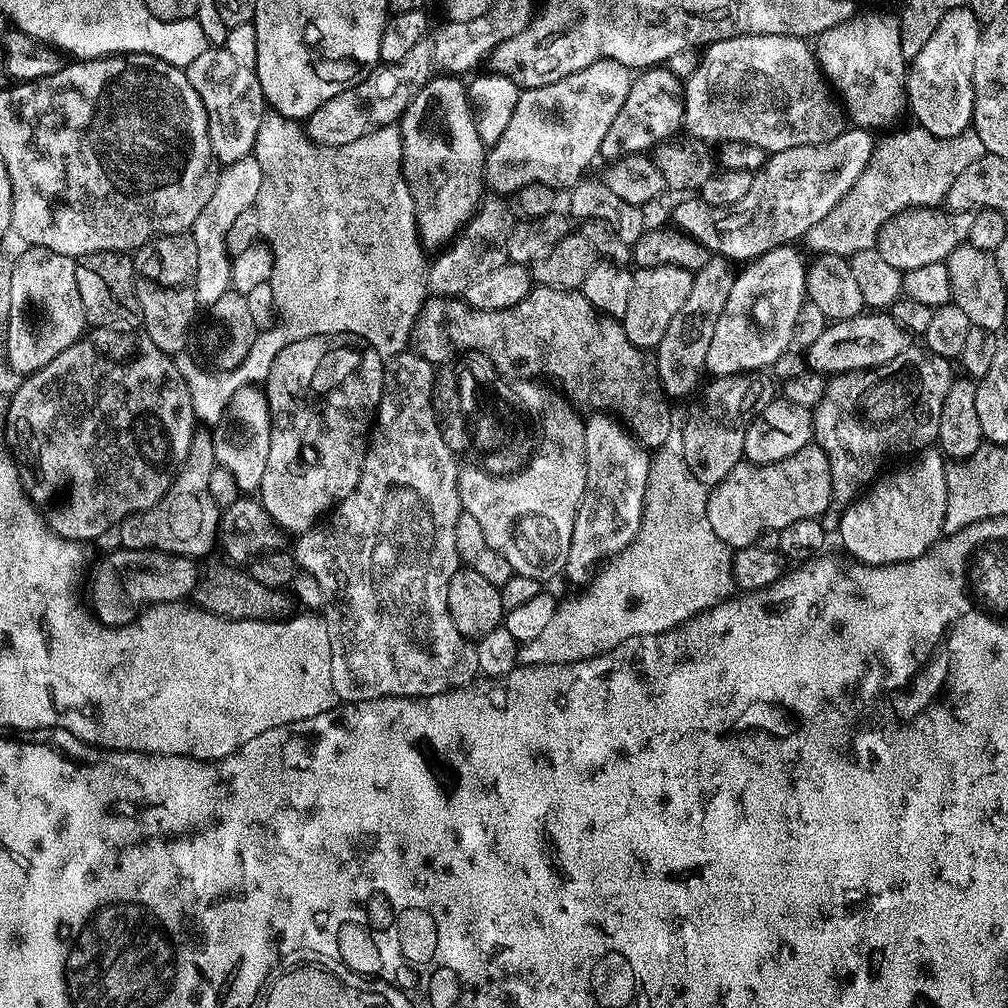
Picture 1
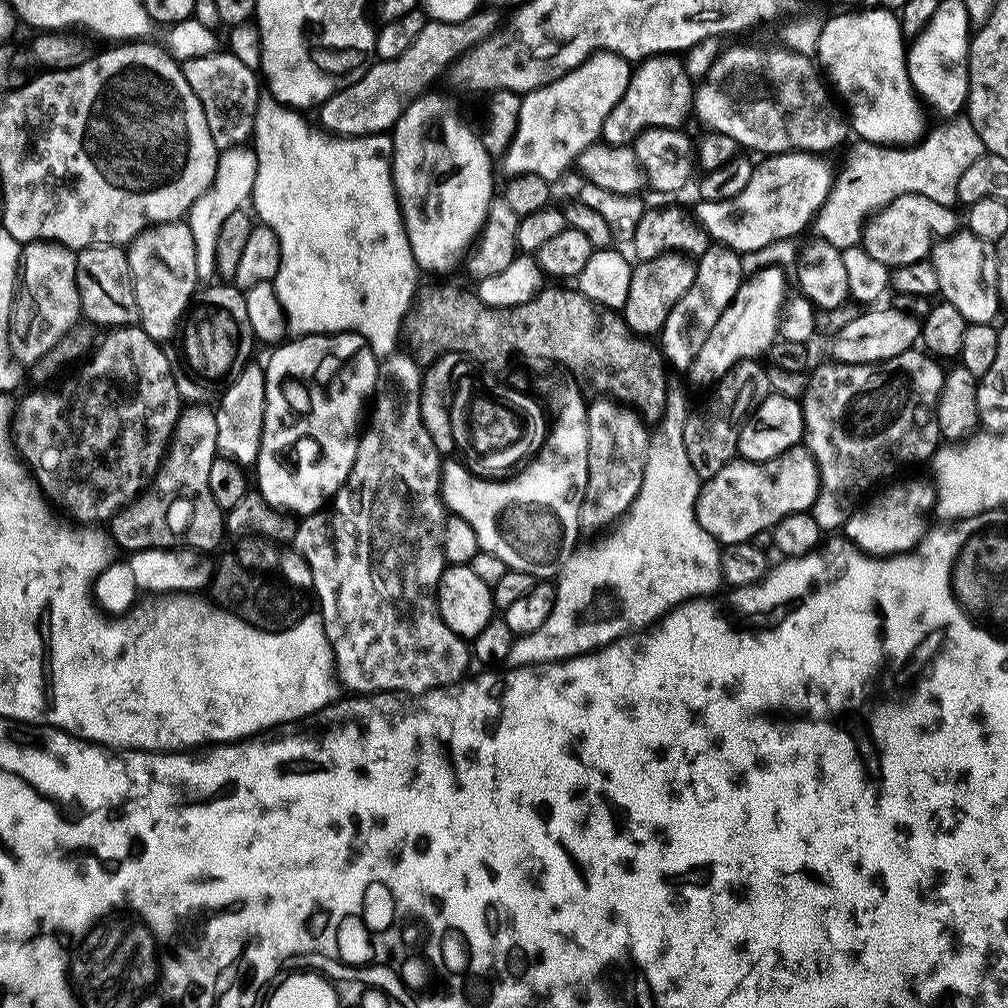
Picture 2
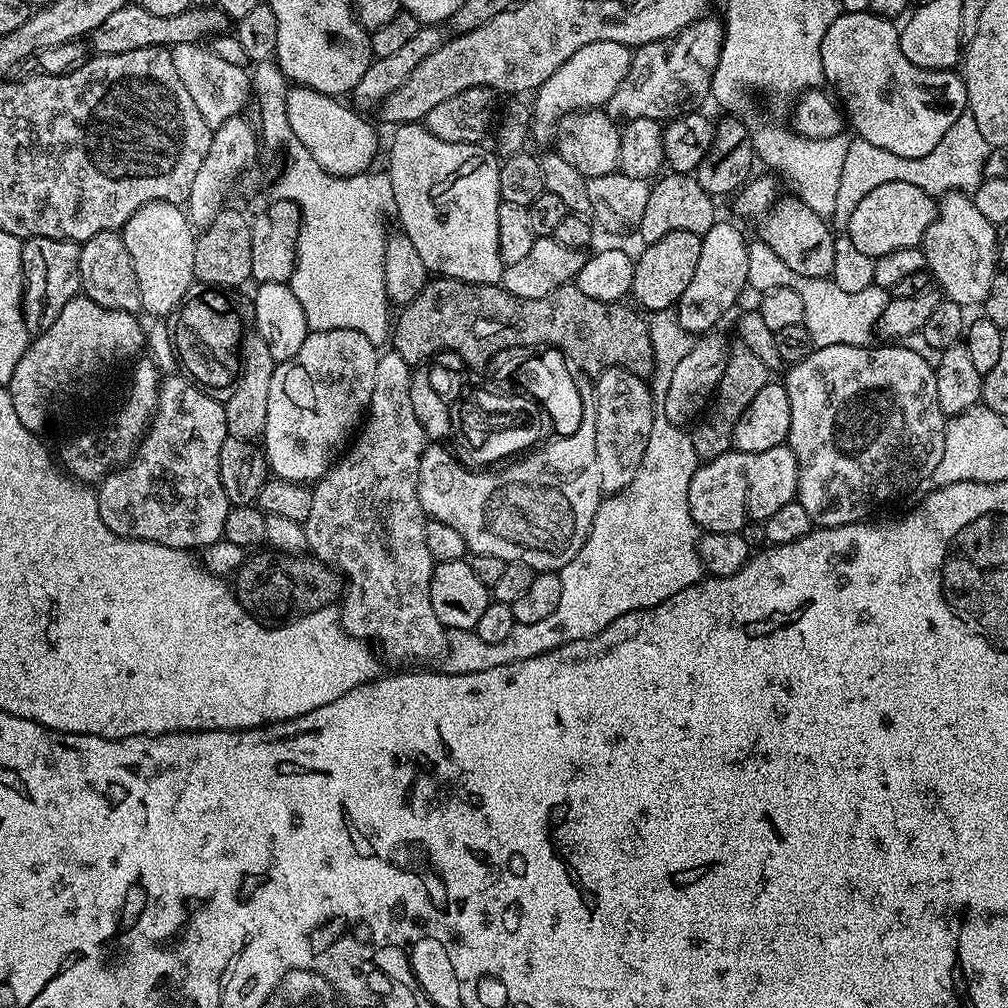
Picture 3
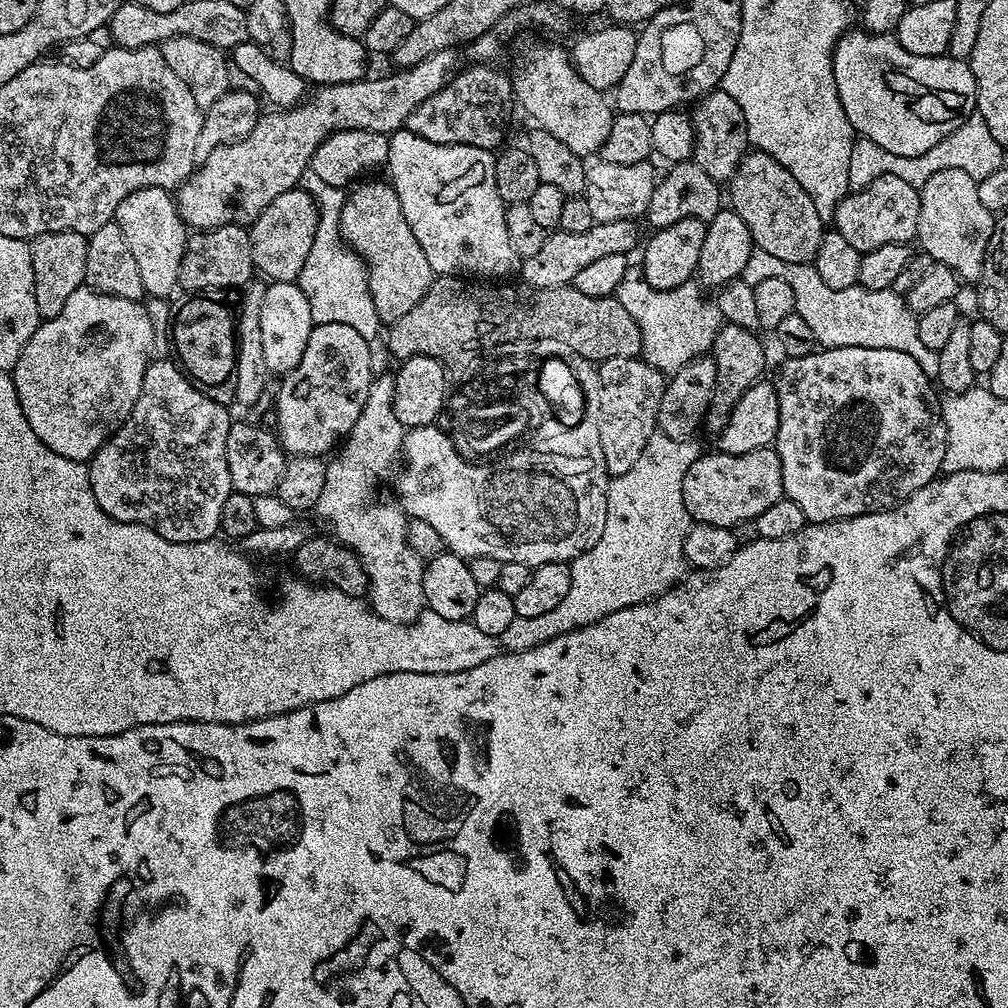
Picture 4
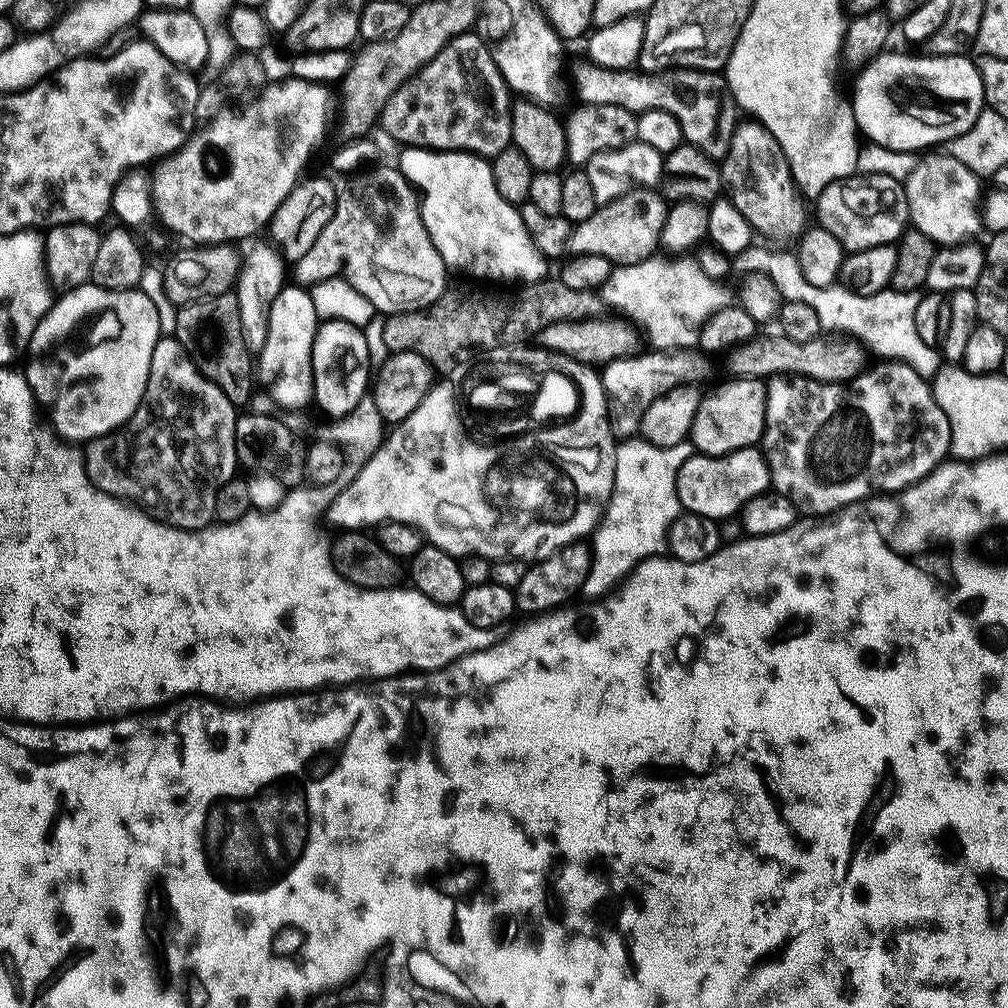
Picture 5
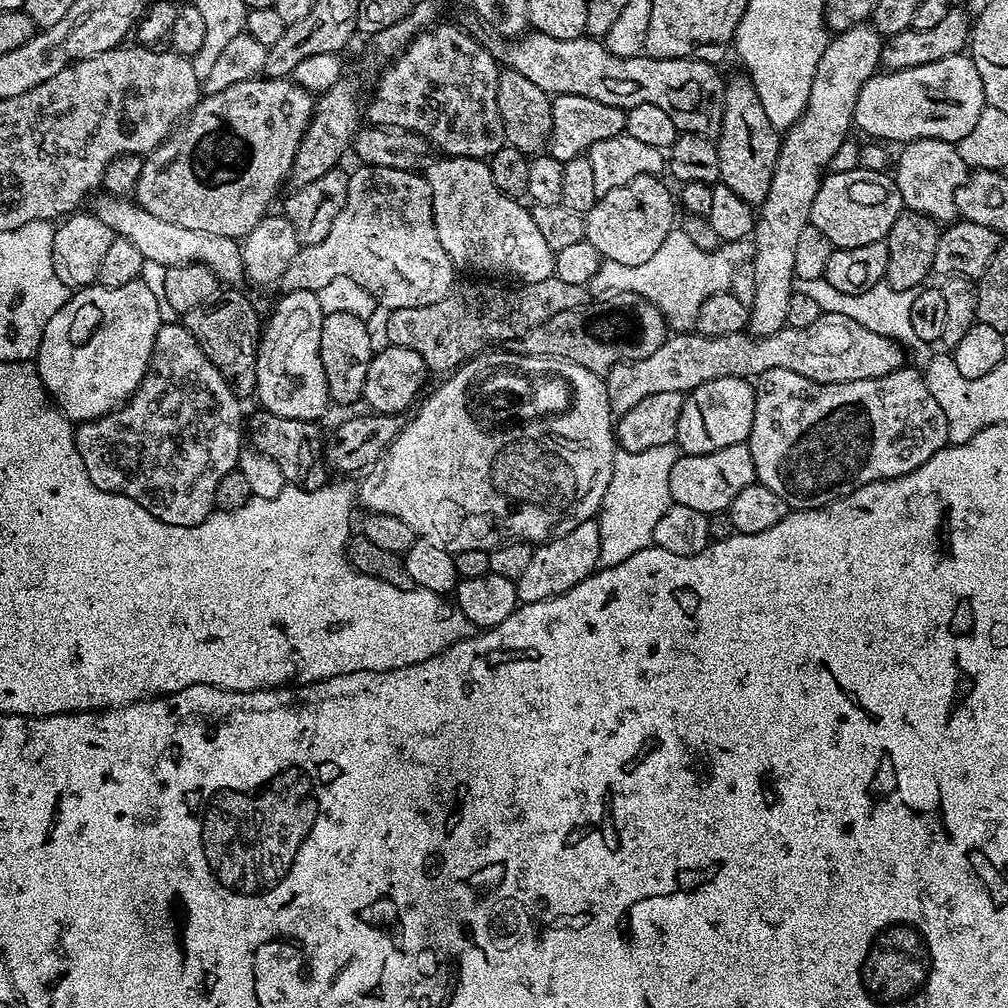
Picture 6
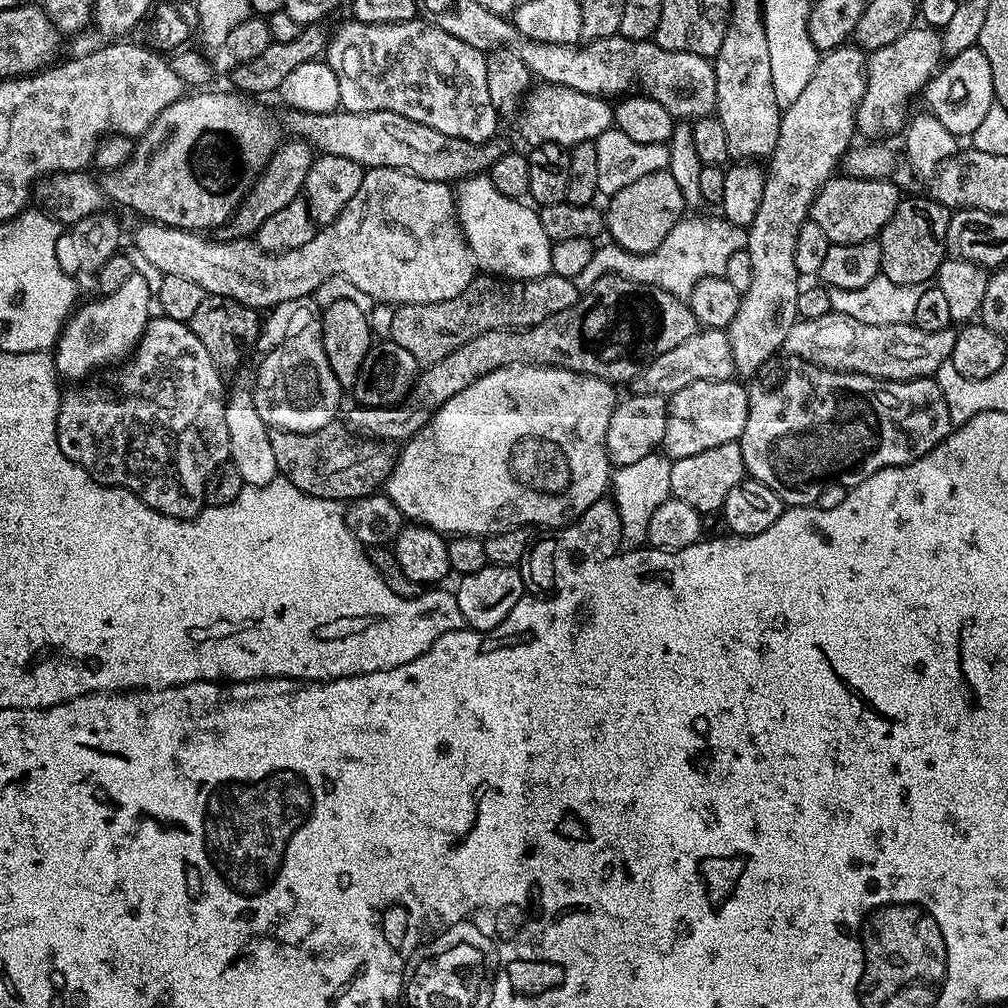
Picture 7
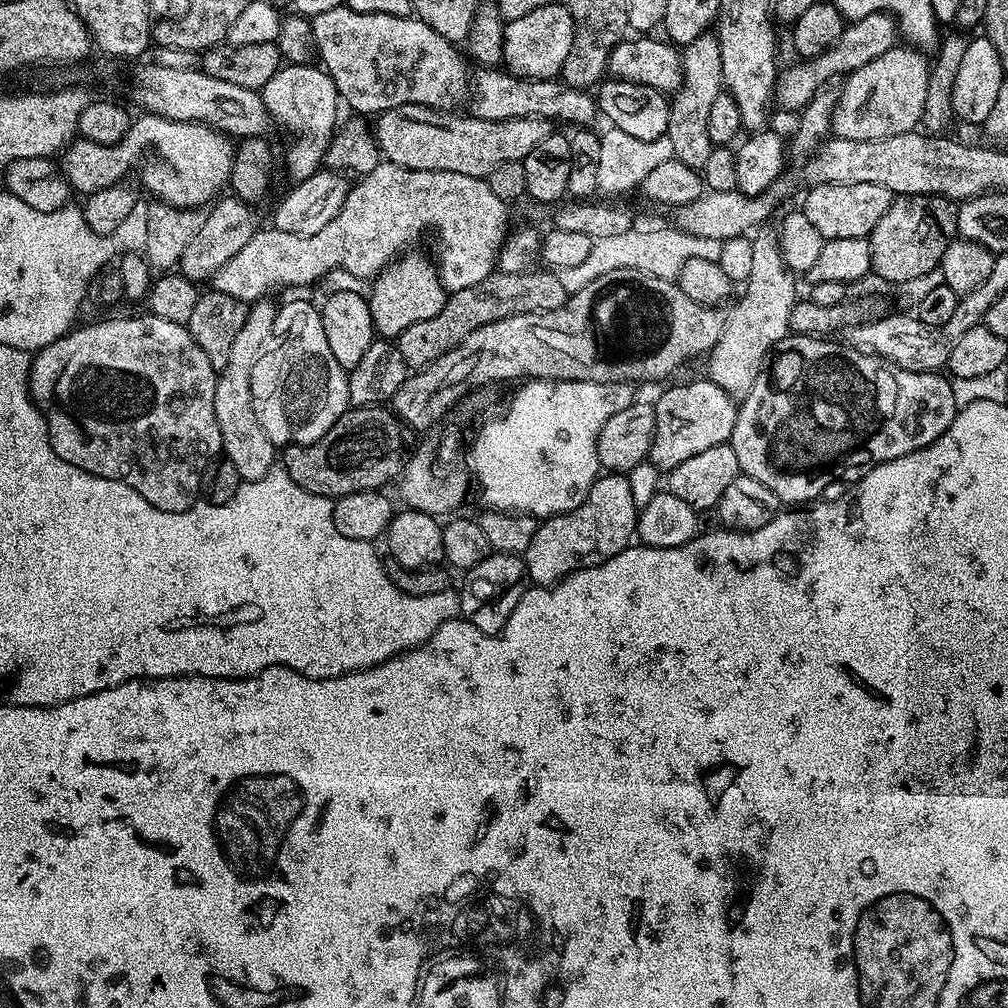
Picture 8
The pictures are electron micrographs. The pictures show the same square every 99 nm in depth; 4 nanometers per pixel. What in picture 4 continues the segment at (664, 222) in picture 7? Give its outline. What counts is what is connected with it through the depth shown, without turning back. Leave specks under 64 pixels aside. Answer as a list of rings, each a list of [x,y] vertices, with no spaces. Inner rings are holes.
[[[631,220],[618,222],[595,223],[590,230],[582,230],[582,234],[570,234],[552,230],[545,235],[542,247],[534,255],[525,257],[520,264],[520,275],[523,283],[533,288],[544,289],[569,285],[578,272],[595,259],[607,254],[631,253],[636,244],[636,227]]]

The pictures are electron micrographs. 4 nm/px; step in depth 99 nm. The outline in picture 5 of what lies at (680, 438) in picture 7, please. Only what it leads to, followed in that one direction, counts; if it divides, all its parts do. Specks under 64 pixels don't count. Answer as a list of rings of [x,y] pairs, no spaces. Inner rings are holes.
[[[731,378],[726,384],[720,385],[712,393],[705,395],[698,406],[698,414],[694,414],[694,426],[690,443],[701,456],[725,456],[734,450],[742,450],[759,445],[764,438],[766,426],[766,398],[768,386],[760,378]]]

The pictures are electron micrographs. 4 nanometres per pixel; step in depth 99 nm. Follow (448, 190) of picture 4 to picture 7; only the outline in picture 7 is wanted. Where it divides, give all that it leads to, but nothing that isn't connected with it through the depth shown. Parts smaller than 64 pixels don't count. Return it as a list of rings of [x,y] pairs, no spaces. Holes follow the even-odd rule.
[[[487,174],[470,176],[459,181],[454,188],[454,199],[460,231],[464,233],[464,240],[472,251],[472,259],[481,273],[505,280],[532,280],[551,273],[550,254],[553,241],[543,229],[539,211],[535,207],[532,209],[525,201],[498,194],[498,190],[494,190],[494,182],[490,182]]]

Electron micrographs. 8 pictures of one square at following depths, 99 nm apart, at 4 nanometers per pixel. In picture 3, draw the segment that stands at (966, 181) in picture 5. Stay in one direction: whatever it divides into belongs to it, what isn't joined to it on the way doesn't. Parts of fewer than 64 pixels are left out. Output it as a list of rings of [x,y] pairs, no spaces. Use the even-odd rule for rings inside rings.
[[[964,192],[947,193],[939,203],[937,218],[926,230],[923,236],[921,247],[924,249],[924,257],[927,260],[931,277],[940,284],[939,289],[943,295],[963,308],[983,305],[986,297],[989,296],[990,286],[993,285],[993,278],[996,273],[996,258],[998,256],[998,245],[996,242],[997,227],[986,220],[978,212],[973,199]]]

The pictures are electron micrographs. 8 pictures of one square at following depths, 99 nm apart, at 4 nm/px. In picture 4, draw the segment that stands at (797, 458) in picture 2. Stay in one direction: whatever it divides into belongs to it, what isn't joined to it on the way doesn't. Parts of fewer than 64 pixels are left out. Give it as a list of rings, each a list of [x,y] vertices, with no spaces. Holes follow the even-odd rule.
[[[775,447],[759,448],[750,454],[726,454],[719,450],[702,454],[686,470],[686,478],[682,478],[682,502],[686,502],[686,510],[693,521],[735,529],[736,524],[755,521],[762,510],[774,506],[784,496],[782,486],[782,462],[778,458]]]

